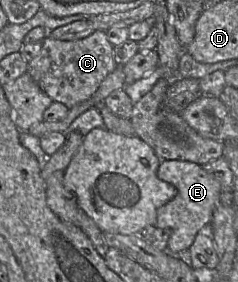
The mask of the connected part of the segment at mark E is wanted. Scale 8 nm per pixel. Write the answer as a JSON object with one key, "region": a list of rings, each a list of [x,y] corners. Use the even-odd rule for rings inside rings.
{"region":[[[161,160],[157,177],[177,189],[176,196],[157,209],[155,228],[170,228],[172,234],[167,249],[171,254],[188,250],[204,226],[211,226],[213,212],[220,203],[221,185],[200,164],[182,160]]]}

